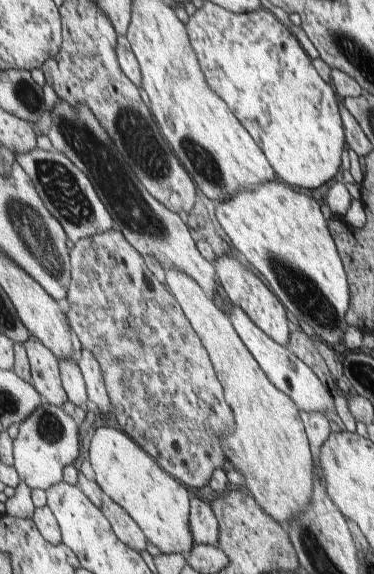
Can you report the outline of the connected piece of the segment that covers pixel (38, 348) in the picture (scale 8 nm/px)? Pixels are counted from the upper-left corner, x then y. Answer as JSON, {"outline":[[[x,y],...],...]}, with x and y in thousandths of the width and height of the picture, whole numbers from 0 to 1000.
{"outline":[[[78,591],[61,599],[78,618],[91,674],[110,685],[118,699],[166,709],[184,699],[184,692],[171,678],[168,653],[150,617],[107,592]]]}

